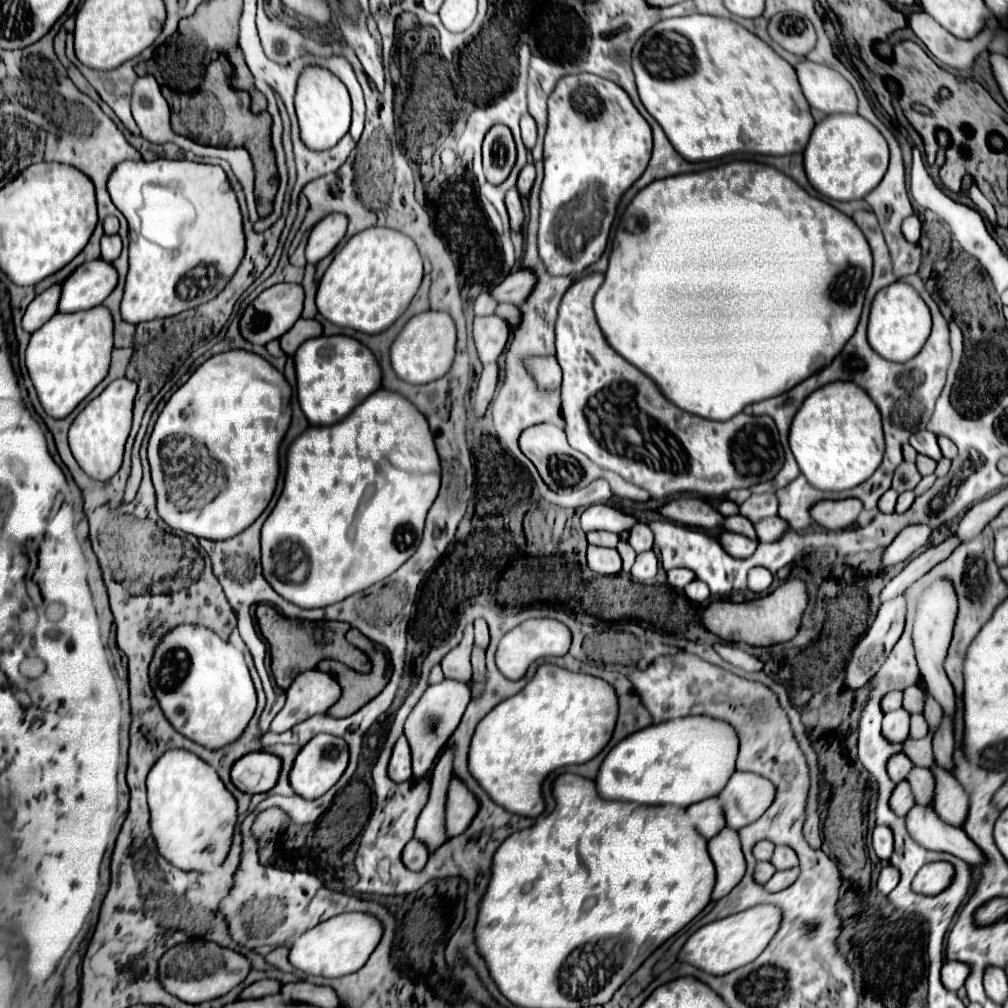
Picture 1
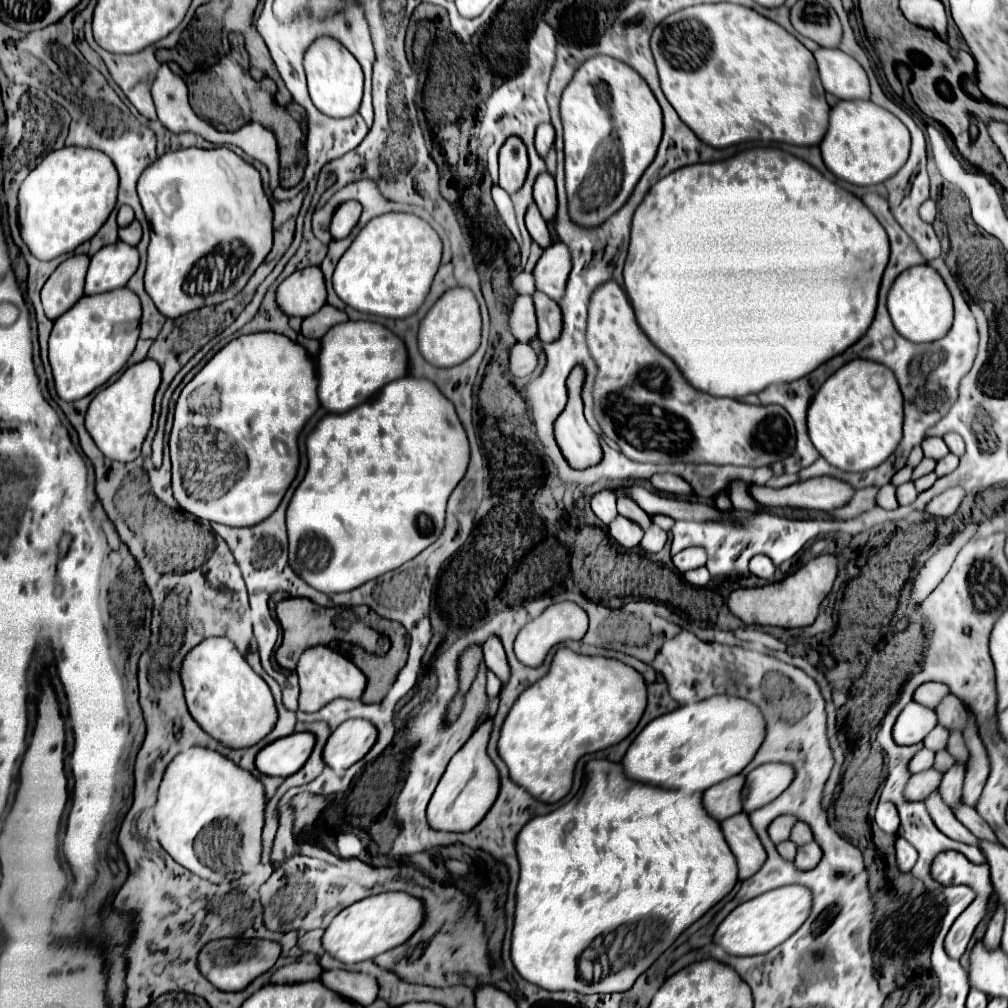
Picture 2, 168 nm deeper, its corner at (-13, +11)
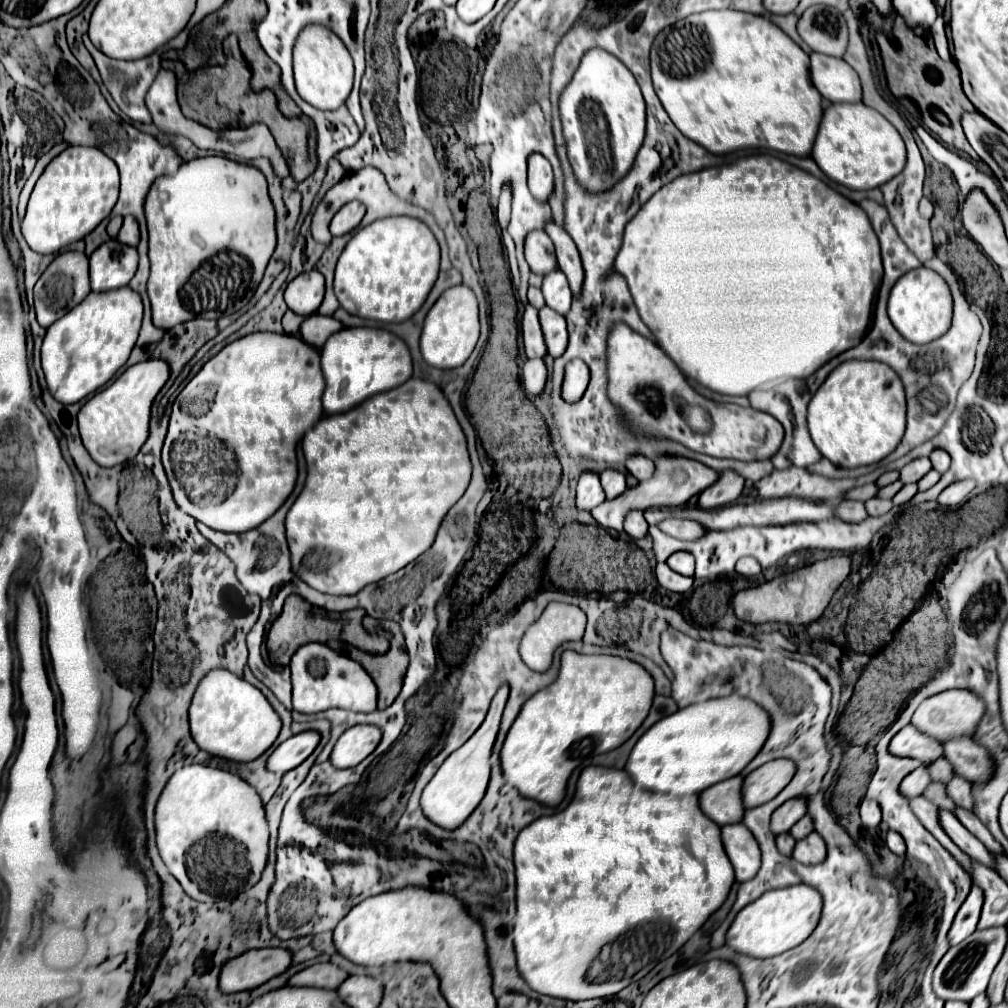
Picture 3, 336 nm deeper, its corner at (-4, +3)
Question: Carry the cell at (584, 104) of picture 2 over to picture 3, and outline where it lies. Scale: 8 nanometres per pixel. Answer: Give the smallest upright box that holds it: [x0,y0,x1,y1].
[559,49,645,193]

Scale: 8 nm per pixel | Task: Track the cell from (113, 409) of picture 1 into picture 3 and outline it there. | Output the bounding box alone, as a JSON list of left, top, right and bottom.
[79,359,169,467]

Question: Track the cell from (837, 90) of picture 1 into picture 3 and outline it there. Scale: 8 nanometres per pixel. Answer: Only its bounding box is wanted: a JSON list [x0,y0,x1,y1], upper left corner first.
[811,53,861,103]

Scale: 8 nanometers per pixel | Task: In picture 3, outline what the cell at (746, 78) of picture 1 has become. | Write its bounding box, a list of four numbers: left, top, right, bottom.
[651,11,823,157]

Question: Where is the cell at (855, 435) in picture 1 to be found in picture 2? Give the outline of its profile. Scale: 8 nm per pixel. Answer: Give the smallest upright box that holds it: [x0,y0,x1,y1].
[808,359,902,471]

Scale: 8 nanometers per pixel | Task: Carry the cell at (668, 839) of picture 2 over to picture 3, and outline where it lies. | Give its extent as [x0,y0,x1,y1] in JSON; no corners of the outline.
[515,767,735,1001]

